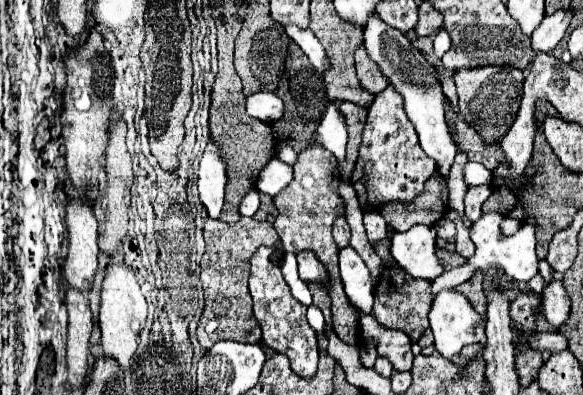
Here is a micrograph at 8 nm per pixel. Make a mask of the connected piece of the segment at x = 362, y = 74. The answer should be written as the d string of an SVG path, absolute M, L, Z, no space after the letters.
M360 46L356 50L356 74L358 74L362 90L366 90L370 94L376 94L388 86L388 80L384 76L380 76L378 66L368 58L364 46Z

